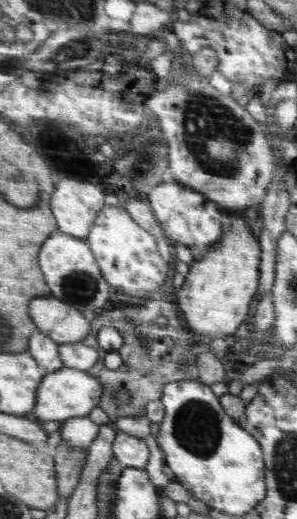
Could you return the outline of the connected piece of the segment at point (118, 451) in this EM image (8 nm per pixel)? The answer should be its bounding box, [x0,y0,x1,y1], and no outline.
[114,432,148,469]

